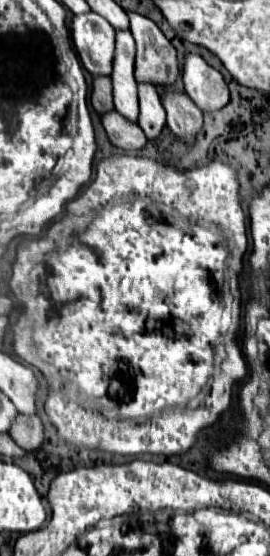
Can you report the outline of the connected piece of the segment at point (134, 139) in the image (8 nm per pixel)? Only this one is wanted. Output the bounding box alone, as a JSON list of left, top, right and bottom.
[101,110,147,150]

